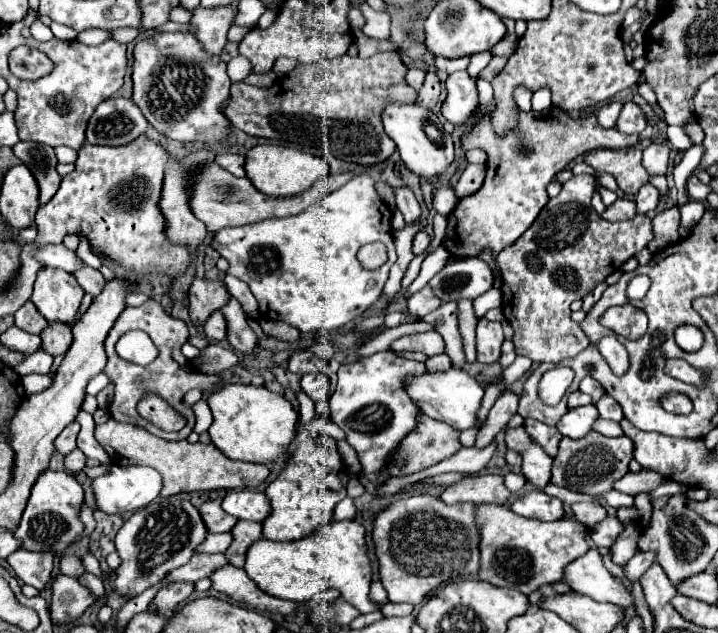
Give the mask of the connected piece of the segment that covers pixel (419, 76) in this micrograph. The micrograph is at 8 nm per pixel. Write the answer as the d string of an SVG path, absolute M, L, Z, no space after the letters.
M408 69L408 73L406 73L406 83L408 83L412 89L420 91L422 83L424 83L424 77L426 77L426 73L424 73L422 69Z

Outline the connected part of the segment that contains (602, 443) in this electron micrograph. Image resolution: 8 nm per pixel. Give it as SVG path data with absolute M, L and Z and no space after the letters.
M592 431L582 439L562 437L558 455L554 459L550 483L578 493L588 493L592 497L602 497L604 493L614 489L614 481L618 481L620 477L624 477L624 473L628 473L628 463L632 459L634 459L634 443L626 435L606 437L602 433Z

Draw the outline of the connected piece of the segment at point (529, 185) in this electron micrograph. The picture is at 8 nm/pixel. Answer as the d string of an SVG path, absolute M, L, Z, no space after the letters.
M552 107L552 115L519 110L517 131L506 133L506 137L496 137L492 131L492 113L486 113L462 137L464 151L482 149L488 155L488 161L484 185L476 193L460 199L456 209L448 215L448 227L458 241L452 243L456 247L456 253L452 253L456 255L454 259L476 257L482 251L490 251L496 259L504 247L512 245L534 223L540 209L548 203L546 185L572 159L594 149L622 149L634 147L636 143L638 135L622 135L616 133L616 129L600 127L594 113L572 117L556 107Z

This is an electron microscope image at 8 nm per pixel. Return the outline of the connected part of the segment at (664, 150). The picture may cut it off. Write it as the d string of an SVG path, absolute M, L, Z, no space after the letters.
M652 143L650 147L646 147L644 157L642 157L642 165L644 165L644 169L648 171L650 177L666 175L666 169L668 169L668 145Z

